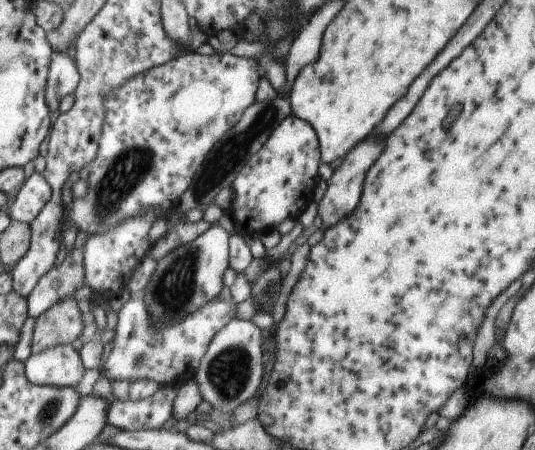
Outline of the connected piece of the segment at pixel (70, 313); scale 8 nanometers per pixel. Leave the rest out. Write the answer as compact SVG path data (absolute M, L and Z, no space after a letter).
M75 298L60 300L41 313L33 329L32 352L64 344L77 345L84 327L82 314Z

